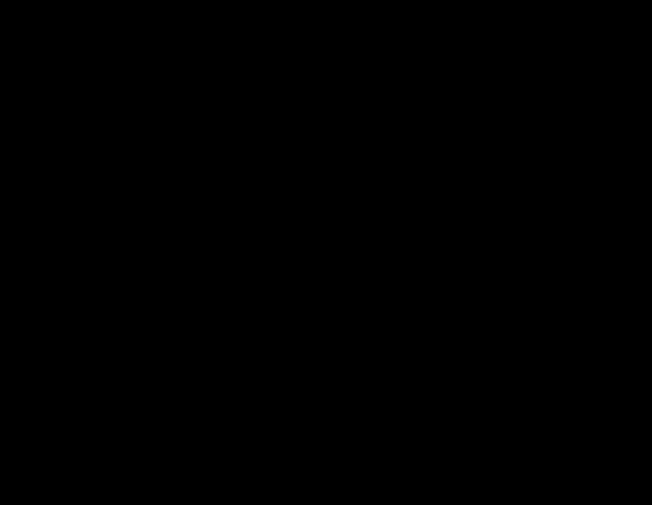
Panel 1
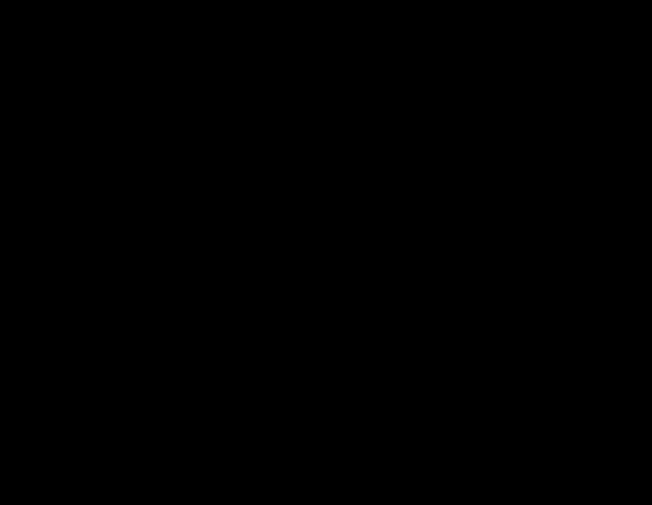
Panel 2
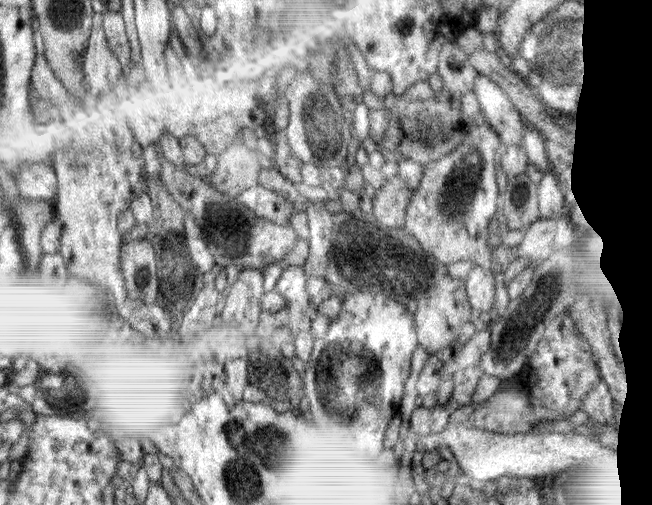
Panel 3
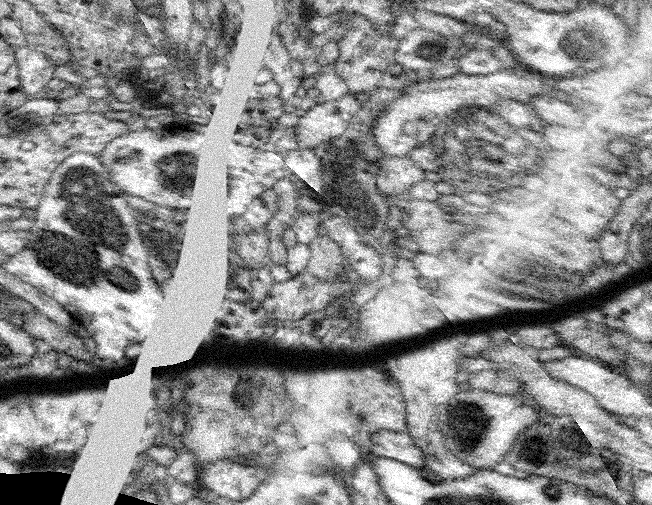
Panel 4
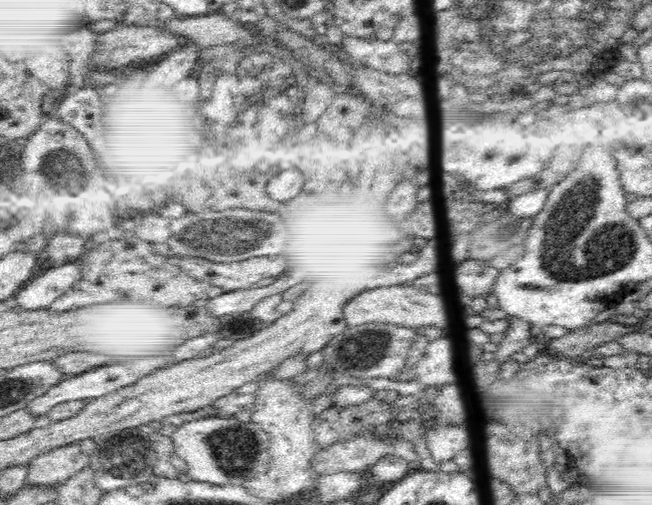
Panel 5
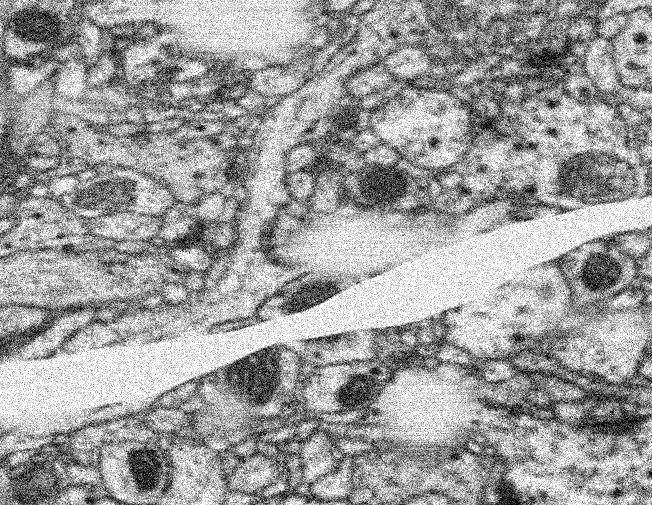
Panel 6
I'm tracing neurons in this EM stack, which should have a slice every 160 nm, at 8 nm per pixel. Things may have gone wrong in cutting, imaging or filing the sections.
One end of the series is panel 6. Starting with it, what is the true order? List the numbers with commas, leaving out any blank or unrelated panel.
6, 5, 4, 3

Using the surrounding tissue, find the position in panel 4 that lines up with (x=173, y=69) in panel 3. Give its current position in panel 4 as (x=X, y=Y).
(x=542, y=355)

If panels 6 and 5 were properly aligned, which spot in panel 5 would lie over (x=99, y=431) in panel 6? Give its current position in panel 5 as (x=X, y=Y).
(x=183, y=418)

